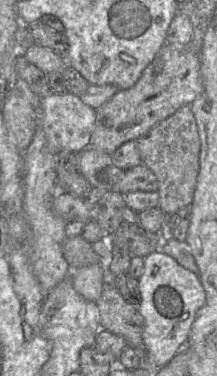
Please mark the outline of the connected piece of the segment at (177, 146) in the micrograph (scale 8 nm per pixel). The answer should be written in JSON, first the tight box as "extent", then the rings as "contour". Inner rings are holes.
{"extent":[135,106,201,215],"contour":[[[183,106],[135,140],[142,165],[151,170],[158,181],[159,207],[166,215],[189,209],[194,198],[199,173],[201,142],[190,106]]]}

